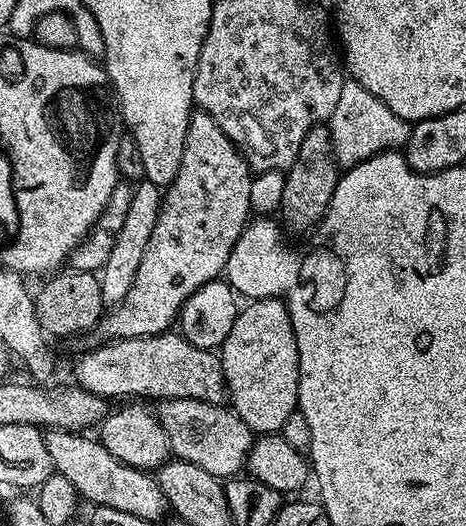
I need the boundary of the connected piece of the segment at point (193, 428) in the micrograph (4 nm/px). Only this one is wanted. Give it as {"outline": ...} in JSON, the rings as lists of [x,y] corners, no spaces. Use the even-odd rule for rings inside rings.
{"outline":[[[197,398],[164,399],[158,406],[159,421],[178,459],[193,462],[193,466],[201,466],[201,470],[209,470],[209,474],[220,478],[235,478],[244,471],[253,433],[234,410],[222,403],[210,404]]]}

